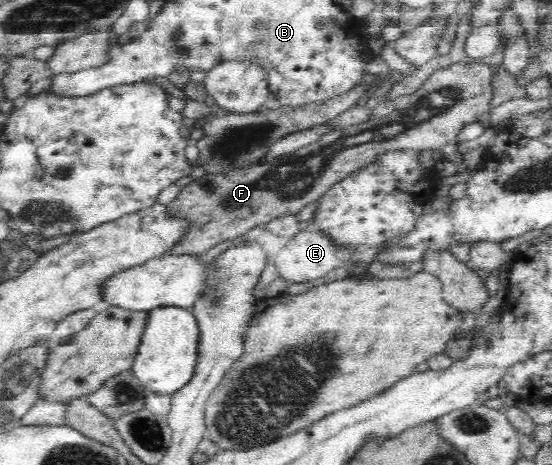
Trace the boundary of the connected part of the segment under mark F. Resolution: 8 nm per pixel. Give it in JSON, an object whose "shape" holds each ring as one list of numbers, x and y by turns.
{"shape":[[484,63,452,64,446,69,432,74,421,86,409,94,410,103,405,109,394,110,387,117,364,121,343,129,328,131,313,143,297,151,277,156,272,160,260,161,248,167,238,167,228,172,208,172,194,185,180,188,173,200,168,203,170,211,177,215,192,216,193,231,180,247,170,251,176,253,205,253,214,245,242,235,261,224,267,224,284,213,297,213,308,203,318,201,332,187,337,186,346,177,360,172,363,167,376,162,382,155,418,154,424,150,438,150,447,155,451,165,461,163,462,155,457,153,457,139,466,125,477,122,477,118,488,111,492,99,492,68]]}

